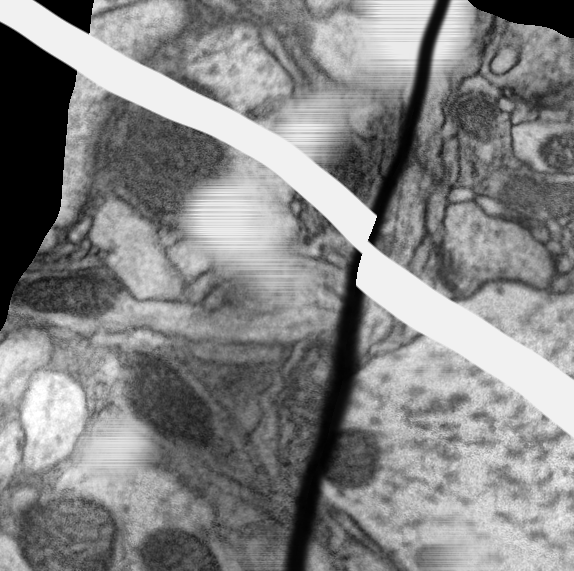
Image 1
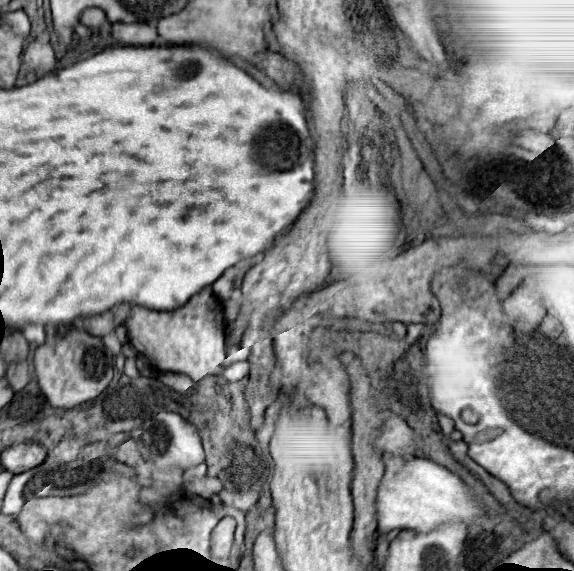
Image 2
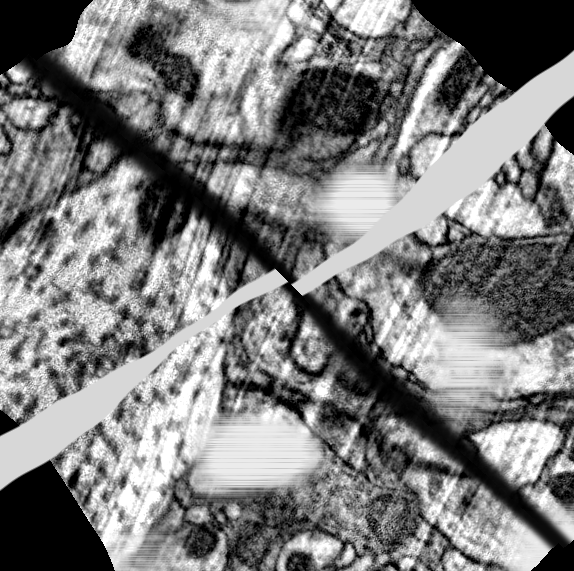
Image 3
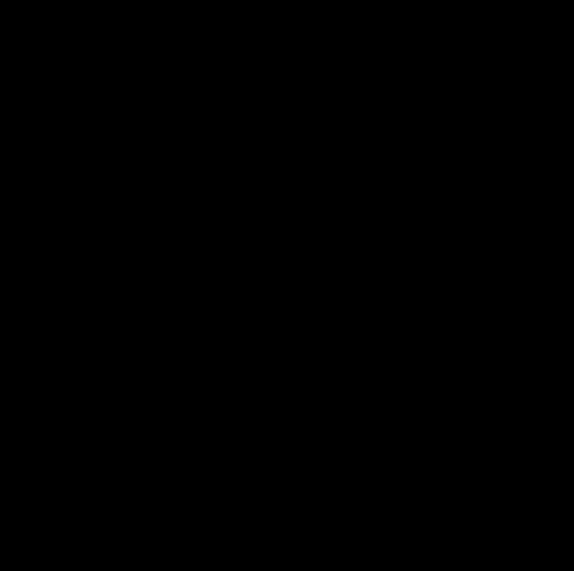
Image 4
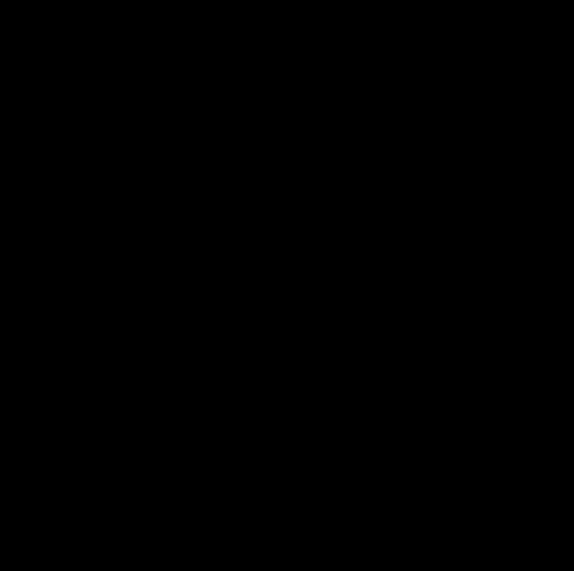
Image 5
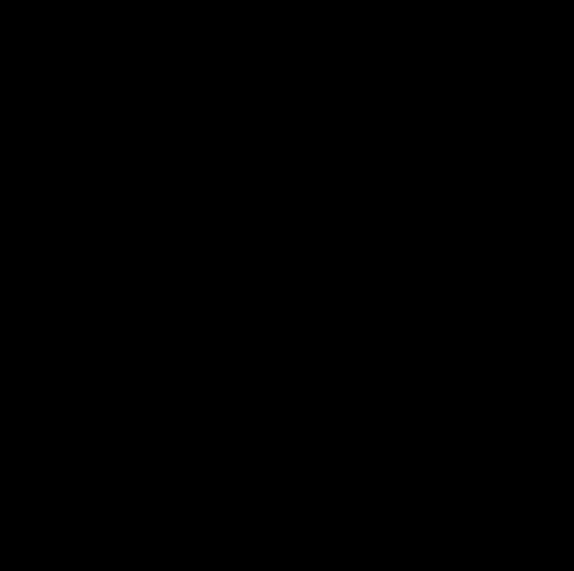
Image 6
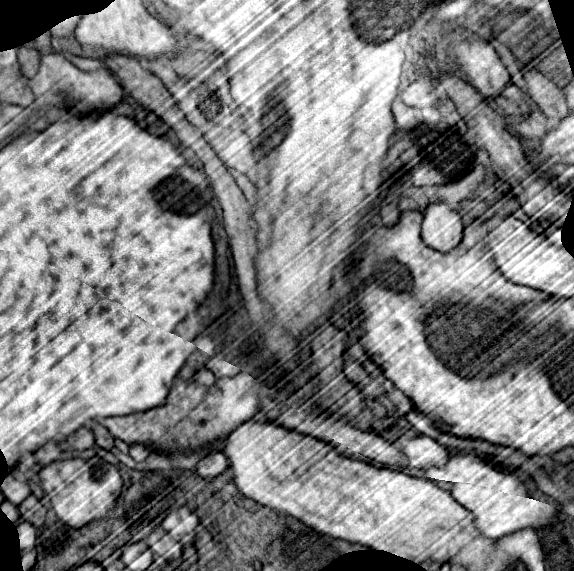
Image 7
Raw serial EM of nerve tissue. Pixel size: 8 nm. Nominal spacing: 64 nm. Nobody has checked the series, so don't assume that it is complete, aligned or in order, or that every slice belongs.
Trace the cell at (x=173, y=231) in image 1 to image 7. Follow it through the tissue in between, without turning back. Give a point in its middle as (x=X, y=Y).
(x=476, y=234)

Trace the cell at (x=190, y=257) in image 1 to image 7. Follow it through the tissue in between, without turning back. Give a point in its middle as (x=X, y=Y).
(x=443, y=229)

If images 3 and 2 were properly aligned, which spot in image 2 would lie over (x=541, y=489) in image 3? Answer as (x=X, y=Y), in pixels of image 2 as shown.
(x=418, y=545)

